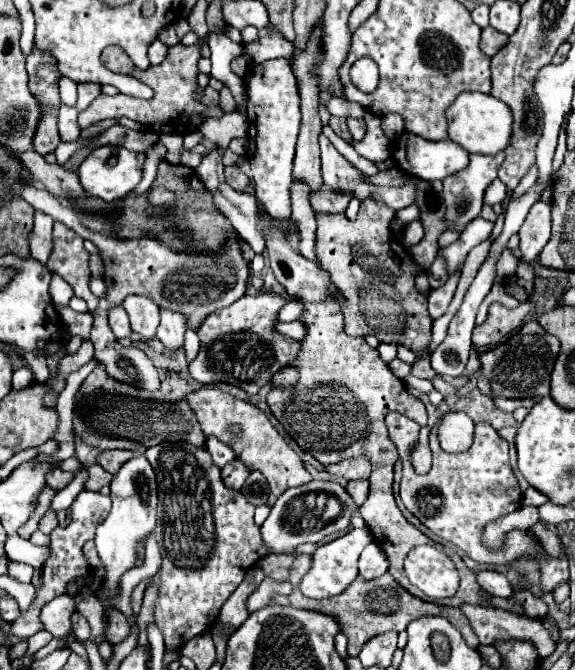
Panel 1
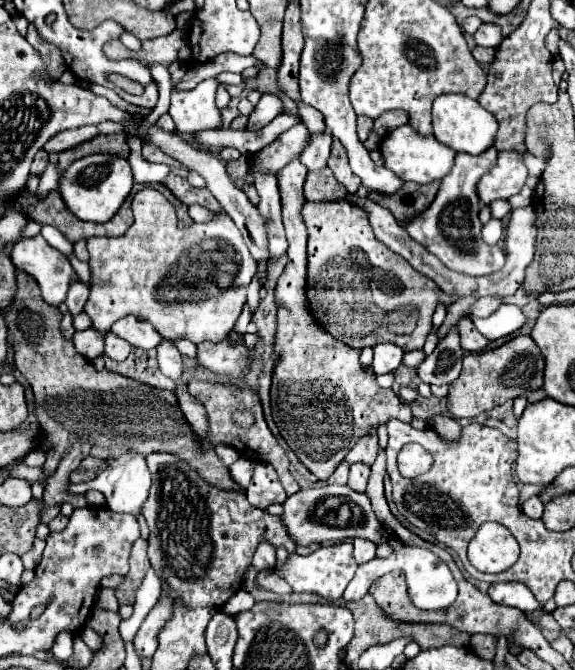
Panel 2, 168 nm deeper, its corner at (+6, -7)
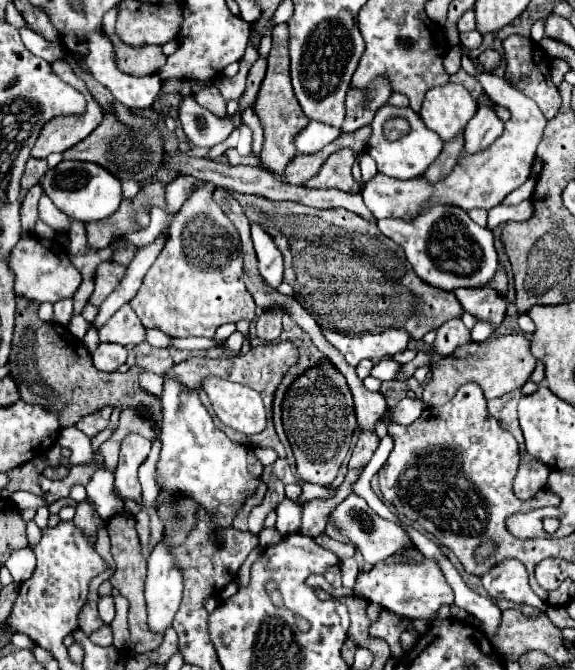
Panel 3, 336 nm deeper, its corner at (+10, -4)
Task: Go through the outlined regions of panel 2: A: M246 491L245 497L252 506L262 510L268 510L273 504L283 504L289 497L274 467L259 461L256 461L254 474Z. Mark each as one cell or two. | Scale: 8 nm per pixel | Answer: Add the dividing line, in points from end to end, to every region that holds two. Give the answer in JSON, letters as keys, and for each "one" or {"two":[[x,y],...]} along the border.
{"A":"one"}

